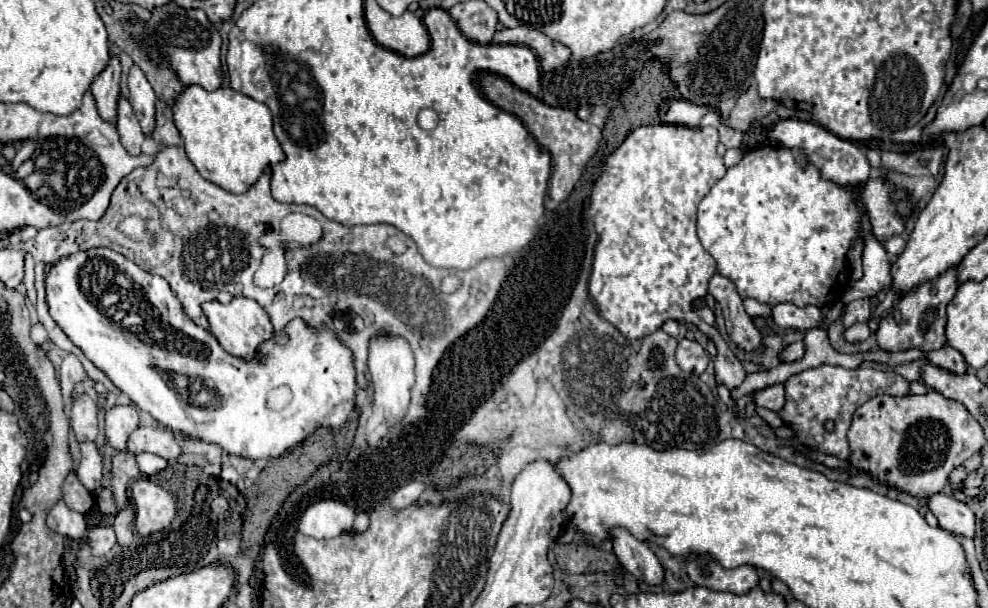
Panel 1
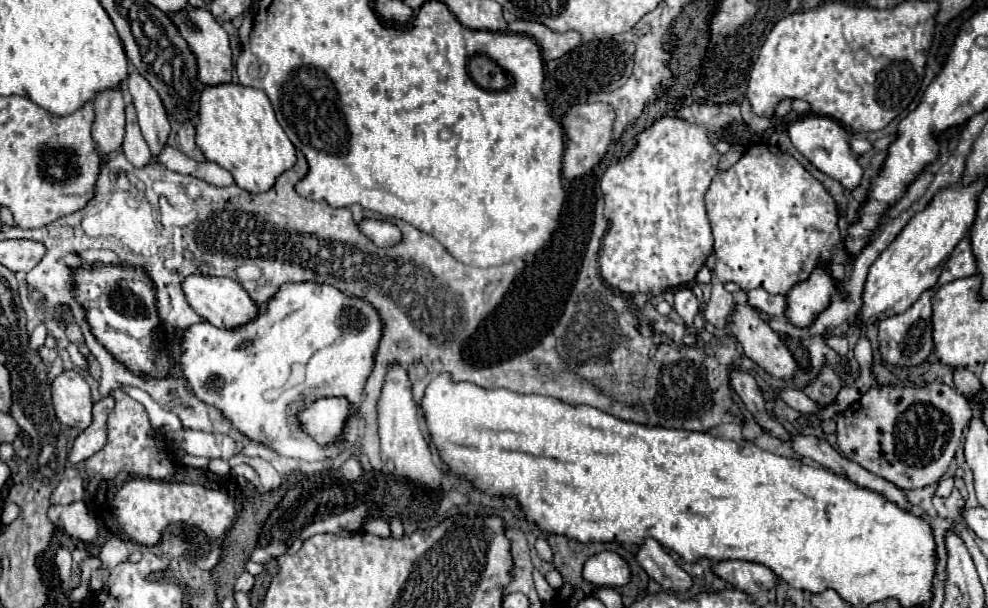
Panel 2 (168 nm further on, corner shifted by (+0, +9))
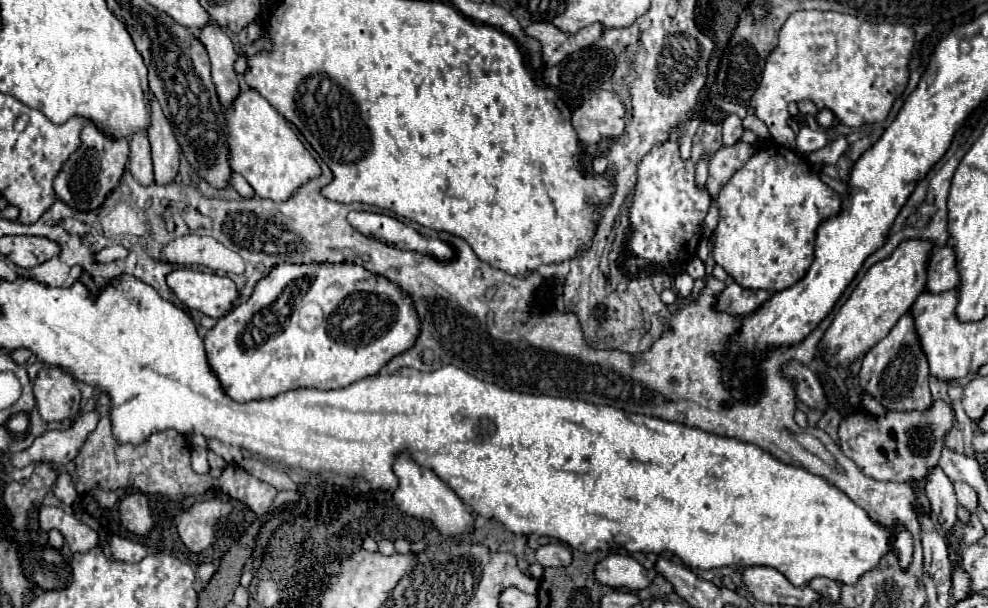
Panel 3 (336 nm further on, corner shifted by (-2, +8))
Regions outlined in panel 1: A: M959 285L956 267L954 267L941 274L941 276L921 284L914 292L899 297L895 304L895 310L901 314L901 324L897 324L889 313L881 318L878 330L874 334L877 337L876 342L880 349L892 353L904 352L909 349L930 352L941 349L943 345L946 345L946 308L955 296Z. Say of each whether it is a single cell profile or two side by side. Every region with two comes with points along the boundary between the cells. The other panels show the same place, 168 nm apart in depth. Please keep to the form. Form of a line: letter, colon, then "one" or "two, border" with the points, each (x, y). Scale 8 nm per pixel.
A: one

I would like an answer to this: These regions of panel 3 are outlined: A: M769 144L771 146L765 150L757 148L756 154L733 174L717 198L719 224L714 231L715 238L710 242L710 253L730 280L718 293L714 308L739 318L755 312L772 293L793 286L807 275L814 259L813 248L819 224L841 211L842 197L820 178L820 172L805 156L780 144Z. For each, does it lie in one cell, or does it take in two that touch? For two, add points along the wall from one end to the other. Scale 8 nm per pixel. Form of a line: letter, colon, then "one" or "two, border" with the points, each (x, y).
A: two, border (730, 280), (735, 280), (749, 289), (766, 289), (771, 293)

